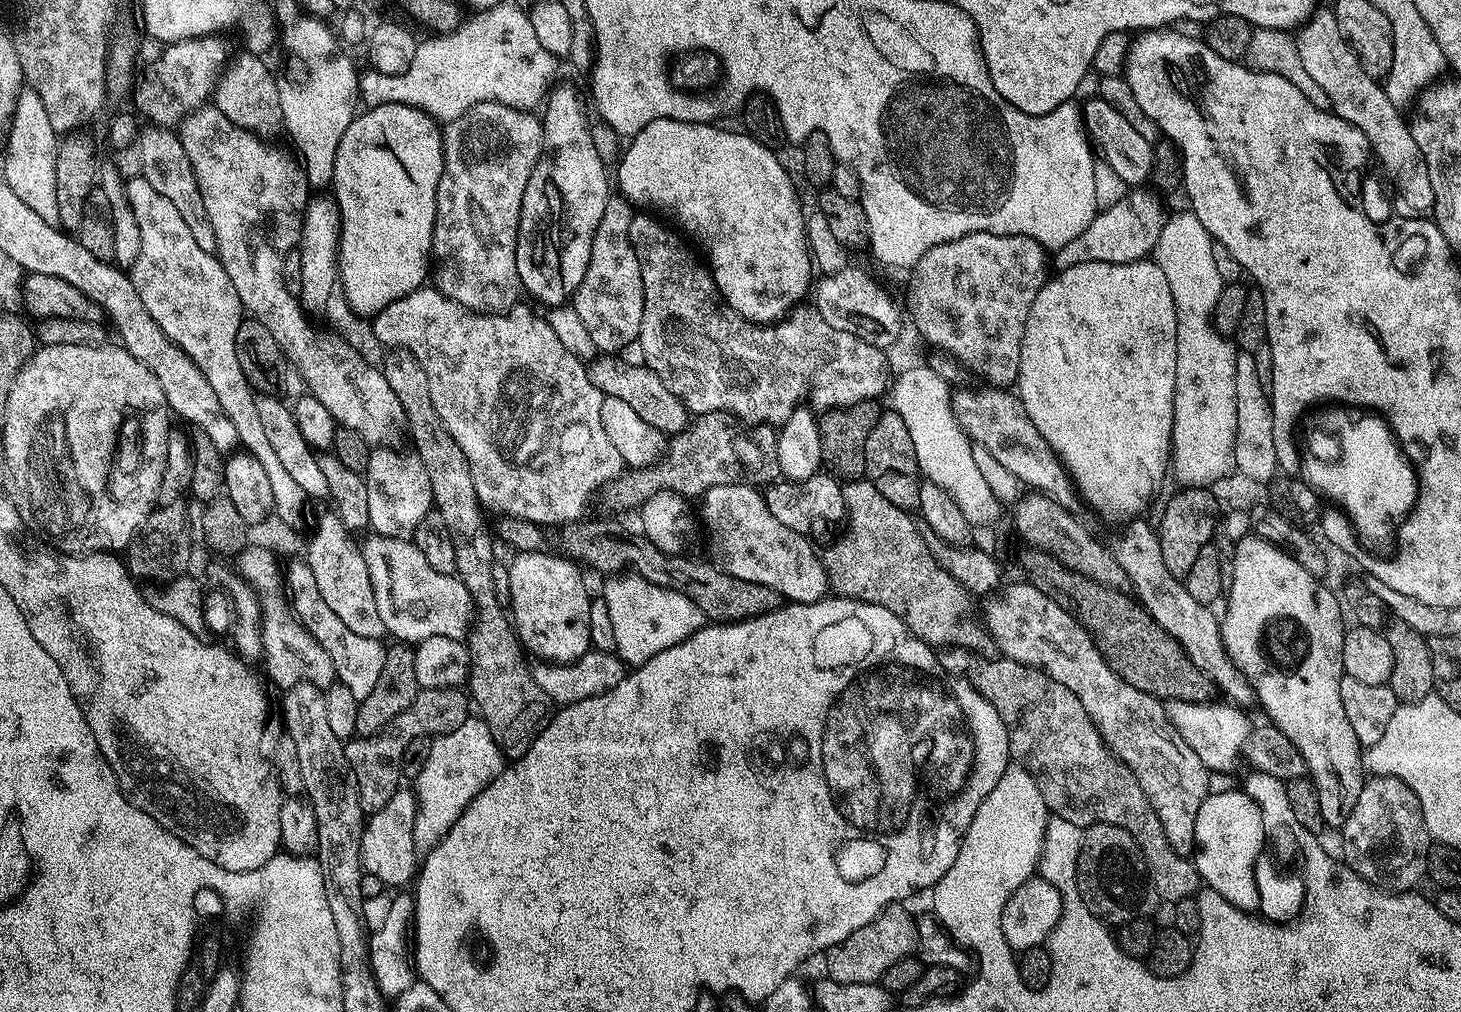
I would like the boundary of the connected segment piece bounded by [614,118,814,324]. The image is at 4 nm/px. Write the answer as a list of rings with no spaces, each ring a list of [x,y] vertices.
[[[658,118],[654,122],[650,122],[650,126],[646,126],[642,129],[641,132],[639,132],[638,135],[631,137],[627,141],[628,149],[624,152],[624,157],[620,160],[620,165],[617,166],[616,172],[614,168],[614,180],[616,183],[616,180],[618,183],[620,183],[620,188],[618,188],[619,195],[623,196],[625,200],[631,202],[633,205],[639,206],[641,204],[641,209],[644,210],[655,210],[657,213],[665,212],[668,216],[673,216],[674,219],[677,220],[678,223],[681,224],[682,227],[685,228],[688,232],[693,232],[694,235],[697,236],[698,239],[700,239],[700,244],[702,247],[704,247],[703,255],[706,257],[706,264],[707,267],[710,269],[712,273],[712,280],[716,283],[716,288],[720,291],[720,295],[724,301],[725,304],[730,305],[742,318],[746,318],[750,322],[754,322],[755,324],[760,323],[771,323],[779,318],[782,318],[788,314],[793,308],[797,307],[801,303],[800,300],[803,298],[804,294],[807,292],[809,293],[810,290],[810,284],[808,288],[808,282],[812,278],[812,272],[814,273],[814,265],[812,262],[812,254],[808,250],[808,239],[806,238],[806,234],[804,233],[804,222],[806,219],[806,212],[805,209],[800,209],[800,196],[798,193],[796,193],[796,188],[794,185],[792,185],[792,180],[790,177],[788,177],[788,172],[786,169],[784,169],[784,164],[782,161],[779,160],[778,157],[776,157],[777,153],[773,151],[773,149],[770,149],[766,147],[762,142],[758,142],[753,138],[753,136],[749,136],[747,132],[743,130],[737,130],[737,132],[731,132],[728,128],[716,128],[717,125],[715,123],[710,124],[691,124],[690,122],[678,122],[677,120],[671,120],[670,118]]]

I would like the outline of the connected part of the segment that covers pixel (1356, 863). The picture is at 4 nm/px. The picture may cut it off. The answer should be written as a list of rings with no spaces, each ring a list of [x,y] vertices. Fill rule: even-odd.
[[[1372,776],[1365,779],[1362,794],[1350,810],[1342,829],[1342,860],[1361,880],[1385,892],[1406,892],[1415,889],[1428,871],[1430,828],[1424,825],[1426,813],[1414,790],[1396,776]]]

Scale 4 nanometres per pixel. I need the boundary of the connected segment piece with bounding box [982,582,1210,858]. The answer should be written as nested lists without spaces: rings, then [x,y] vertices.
[[[1021,582],[1012,584],[1009,588],[1001,587],[984,601],[982,620],[999,655],[1042,670],[1047,676],[1054,678],[1054,682],[1062,682],[1066,690],[1077,696],[1082,706],[1086,706],[1086,714],[1090,714],[1105,746],[1127,766],[1134,778],[1138,778],[1138,786],[1142,786],[1150,806],[1154,806],[1158,822],[1162,822],[1162,830],[1166,830],[1170,846],[1174,846],[1179,856],[1191,857],[1196,847],[1194,826],[1198,822],[1198,810],[1202,810],[1202,802],[1210,794],[1210,769],[1202,762],[1202,758],[1198,758],[1198,754],[1194,754],[1194,750],[1190,750],[1190,746],[1186,746],[1182,734],[1174,730],[1164,713],[1164,704],[1155,696],[1130,686],[1130,682],[1122,682],[1122,678],[1118,678],[1118,674],[1110,670],[1104,656],[1094,646],[1091,634],[1081,626],[1071,611],[1061,601],[1052,599],[1032,584]]]

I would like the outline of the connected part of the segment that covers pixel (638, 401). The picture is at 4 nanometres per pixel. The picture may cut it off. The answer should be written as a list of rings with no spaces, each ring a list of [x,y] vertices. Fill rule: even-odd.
[[[600,354],[587,365],[588,377],[602,395],[610,398],[618,398],[619,401],[626,402],[638,414],[644,422],[648,422],[663,434],[675,434],[687,428],[690,423],[690,413],[666,386],[658,374],[654,374],[643,363],[631,364],[628,360],[620,360],[616,354]]]

